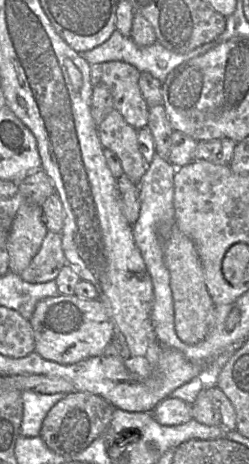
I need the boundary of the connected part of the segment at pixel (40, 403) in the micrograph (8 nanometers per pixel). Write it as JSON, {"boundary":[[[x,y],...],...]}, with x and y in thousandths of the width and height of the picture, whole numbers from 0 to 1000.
{"boundary":[[[120,841],[92,843],[92,901],[80,938],[96,942],[157,940],[185,894],[265,851],[265,847],[165,849]]]}

